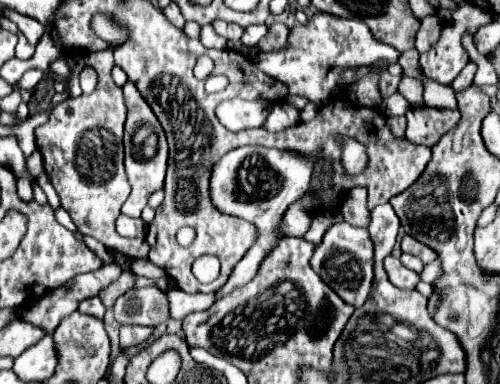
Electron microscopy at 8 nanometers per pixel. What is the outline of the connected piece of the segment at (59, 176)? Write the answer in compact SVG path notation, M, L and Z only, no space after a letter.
M88 52L84 56L90 66L98 70L98 86L92 94L82 94L78 98L68 98L60 102L52 112L46 124L34 130L38 150L44 158L46 174L52 178L52 184L58 192L60 204L68 210L70 218L82 234L94 236L104 246L116 248L130 258L148 258L146 240L120 238L114 230L114 222L120 216L120 208L128 198L128 180L124 172L124 148L122 148L122 130L126 120L126 106L122 88L112 84L110 68L114 64L110 52Z

